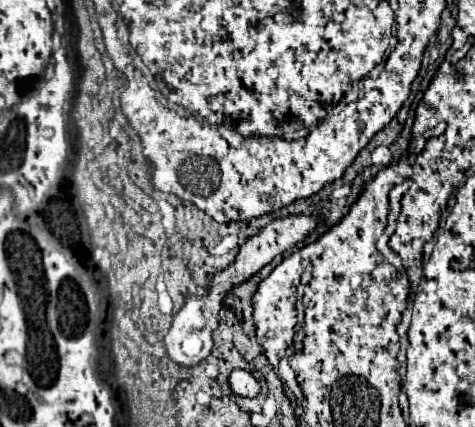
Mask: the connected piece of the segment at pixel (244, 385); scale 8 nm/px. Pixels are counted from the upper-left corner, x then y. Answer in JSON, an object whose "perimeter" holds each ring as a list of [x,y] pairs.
{"perimeter":[[[233,370],[231,376],[229,376],[229,386],[231,386],[233,394],[247,396],[247,398],[253,398],[253,396],[257,396],[261,392],[259,382],[247,370]]]}

